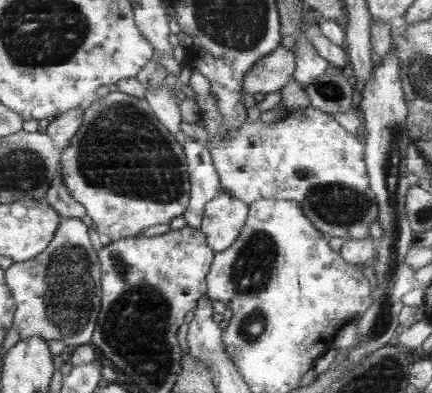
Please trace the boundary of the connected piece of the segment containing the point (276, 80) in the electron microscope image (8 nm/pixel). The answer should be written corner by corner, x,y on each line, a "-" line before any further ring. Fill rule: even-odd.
277,48
260,59
243,80
244,93
268,95
280,92
290,78
294,78
297,67
295,49

